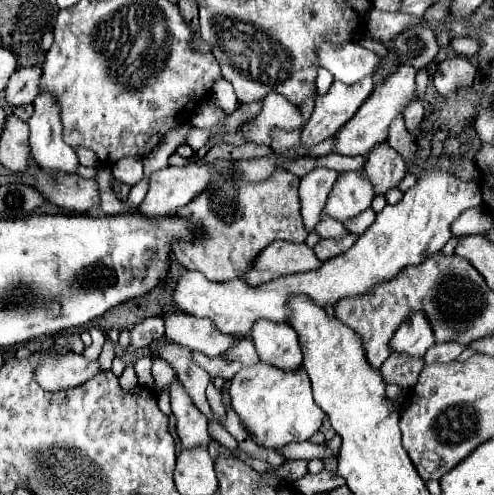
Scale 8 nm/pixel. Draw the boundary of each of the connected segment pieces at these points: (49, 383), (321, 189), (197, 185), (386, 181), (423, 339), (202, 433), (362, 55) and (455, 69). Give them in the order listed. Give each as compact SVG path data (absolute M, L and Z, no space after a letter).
M50 354L36 370L36 380L44 390L64 390L70 386L80 386L86 380L94 378L100 372L98 360L88 362L84 356L78 354L66 354L62 358L56 358Z
M316 168L302 178L300 184L300 204L302 204L302 218L304 228L314 232L320 222L320 212L326 204L326 198L336 182L338 174L328 168Z
M192 162L188 166L182 168L174 168L174 166L166 166L158 172L154 172L150 176L150 190L144 198L144 202L140 204L140 212L148 214L148 216L174 216L176 210L180 210L182 206L186 206L188 202L192 202L198 194L202 194L202 190L210 188L222 174L218 170L214 170L210 164L202 164L202 162Z
M384 142L384 144L378 144L370 152L370 156L364 164L364 172L370 180L370 184L374 186L374 192L384 196L386 190L396 188L400 184L400 180L406 176L408 170L406 170L402 156L394 148L386 146L386 142Z
M416 312L410 320L402 322L390 340L390 352L398 352L408 358L422 358L430 346L434 346L434 334L422 312Z
M176 380L170 386L170 398L172 398L172 412L176 416L176 432L180 436L182 448L196 448L196 446L208 446L210 434L208 434L208 418L194 406L190 396L186 396L184 386Z
M356 42L342 46L320 44L318 46L318 66L330 70L334 80L346 84L358 84L362 78L372 76L380 68L380 56Z
M452 56L438 64L434 74L434 86L438 94L450 96L458 88L466 88L474 82L478 68L464 56Z

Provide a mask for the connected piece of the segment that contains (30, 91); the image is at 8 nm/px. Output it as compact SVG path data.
M26 66L18 68L6 88L6 102L10 106L22 106L32 104L38 94L38 82L40 82L42 70L40 66Z

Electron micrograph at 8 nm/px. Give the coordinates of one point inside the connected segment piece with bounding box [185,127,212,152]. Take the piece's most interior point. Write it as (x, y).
(196, 138)

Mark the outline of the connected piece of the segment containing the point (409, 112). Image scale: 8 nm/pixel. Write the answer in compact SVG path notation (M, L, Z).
M414 98L414 100L410 102L410 106L406 106L406 110L404 110L406 128L408 128L408 130L414 130L414 128L422 122L422 116L424 116L422 100L420 100L420 98Z

